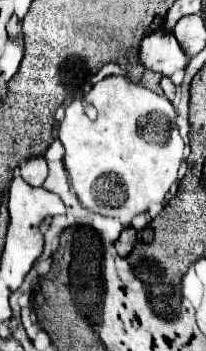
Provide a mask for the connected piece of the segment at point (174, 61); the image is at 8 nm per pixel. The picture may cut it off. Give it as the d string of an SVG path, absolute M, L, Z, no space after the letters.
M164 28L142 40L140 60L148 70L160 72L162 76L172 76L176 70L184 70L188 66L188 56L182 52L178 40Z

